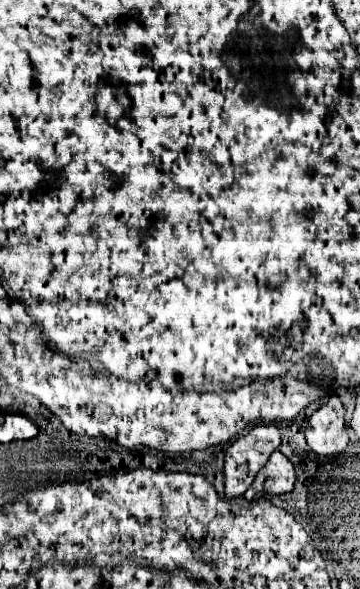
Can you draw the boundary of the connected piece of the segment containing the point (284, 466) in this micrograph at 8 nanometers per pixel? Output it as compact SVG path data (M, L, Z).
M280 451L272 453L264 469L256 475L256 481L252 483L254 493L274 493L282 495L294 489L296 475L294 475L294 465L290 463L288 457L284 457Z

